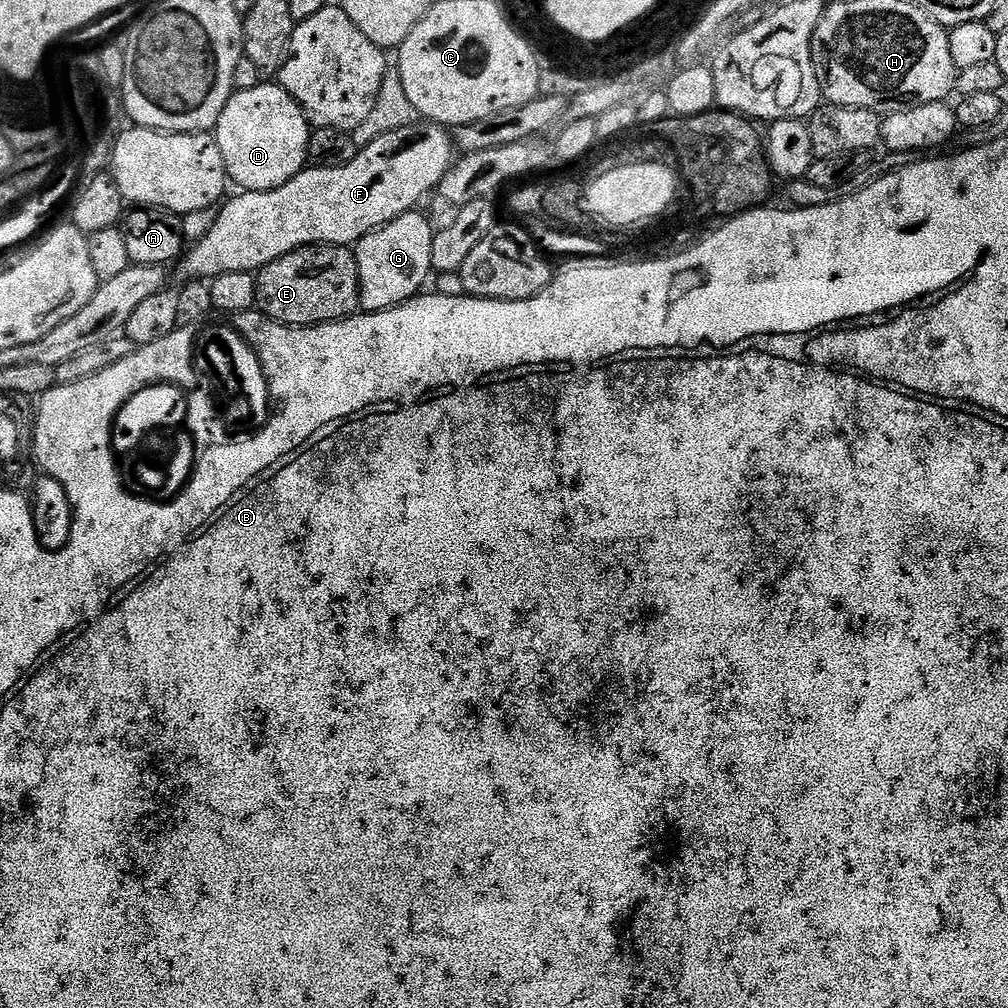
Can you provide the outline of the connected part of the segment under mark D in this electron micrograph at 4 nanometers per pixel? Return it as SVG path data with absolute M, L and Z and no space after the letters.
M262 82L233 93L224 100L224 109L215 117L214 129L229 181L241 184L239 187L249 192L269 192L286 186L309 163L310 121L303 108L276 82Z

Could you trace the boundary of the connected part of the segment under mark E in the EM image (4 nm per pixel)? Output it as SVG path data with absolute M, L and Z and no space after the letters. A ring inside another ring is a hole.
M321 244L310 248L299 248L297 252L286 254L265 268L256 276L258 308L270 320L280 324L290 324L293 328L307 328L313 324L330 324L337 320L347 320L357 315L360 308L362 289L360 275L353 249L348 246Z

